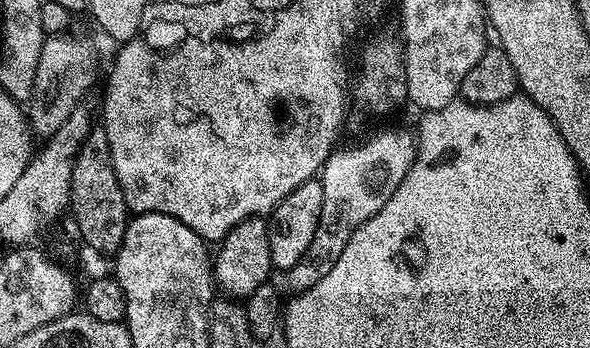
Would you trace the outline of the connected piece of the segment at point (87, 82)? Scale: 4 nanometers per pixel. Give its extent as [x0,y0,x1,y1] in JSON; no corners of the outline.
[28,34,98,138]

